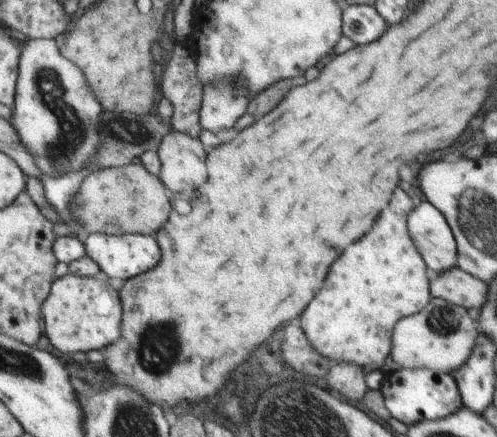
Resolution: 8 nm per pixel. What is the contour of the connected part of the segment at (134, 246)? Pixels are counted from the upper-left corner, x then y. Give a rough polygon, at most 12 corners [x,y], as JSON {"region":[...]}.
{"region":[[92,233],[86,256],[125,281],[160,262],[150,235]]}

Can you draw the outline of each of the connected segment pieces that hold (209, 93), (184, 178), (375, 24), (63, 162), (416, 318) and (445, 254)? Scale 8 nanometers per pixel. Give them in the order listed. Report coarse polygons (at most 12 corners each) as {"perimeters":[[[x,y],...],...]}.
{"perimeters":[[[203,86],[201,130],[217,134],[247,114],[248,92]],[[170,132],[157,154],[171,194],[206,182],[199,139]],[[353,4],[343,11],[343,36],[364,46],[388,24],[374,6]],[[54,39],[21,40],[11,126],[42,181],[103,112]],[[432,297],[396,322],[403,368],[453,374],[480,332],[467,309]],[[424,198],[409,236],[430,273],[457,266],[444,214]]]}

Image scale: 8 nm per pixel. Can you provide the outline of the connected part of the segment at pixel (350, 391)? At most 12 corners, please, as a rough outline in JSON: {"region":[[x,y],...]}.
{"region":[[332,364],[326,381],[332,390],[362,401],[367,392],[358,364]]}

